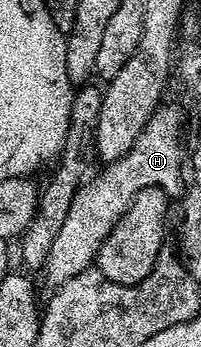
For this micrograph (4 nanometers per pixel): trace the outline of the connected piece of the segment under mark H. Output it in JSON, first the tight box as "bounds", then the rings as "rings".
{"bounds":[44,104,184,288],"rings":[[[162,104],[158,107],[154,114],[147,122],[147,126],[143,129],[139,134],[139,138],[136,139],[135,143],[132,144],[131,150],[122,158],[116,159],[114,162],[105,163],[101,167],[103,170],[99,172],[95,178],[93,176],[87,177],[85,181],[82,182],[79,189],[75,192],[75,195],[72,197],[71,207],[68,208],[68,214],[64,219],[64,226],[60,228],[59,232],[56,235],[56,240],[52,241],[52,246],[50,252],[47,254],[47,258],[44,263],[44,271],[46,270],[46,278],[51,282],[51,287],[57,288],[59,286],[64,285],[68,280],[72,280],[72,276],[80,276],[80,272],[84,272],[85,270],[91,269],[95,265],[96,259],[98,257],[98,253],[100,252],[100,248],[104,244],[104,240],[107,236],[112,232],[112,228],[115,224],[120,220],[120,216],[123,212],[130,207],[132,204],[132,200],[135,196],[141,192],[144,188],[148,188],[149,186],[159,186],[161,190],[166,191],[167,195],[170,196],[178,196],[183,193],[184,190],[184,178],[182,182],[182,110],[178,106],[167,106],[167,104]]]}

